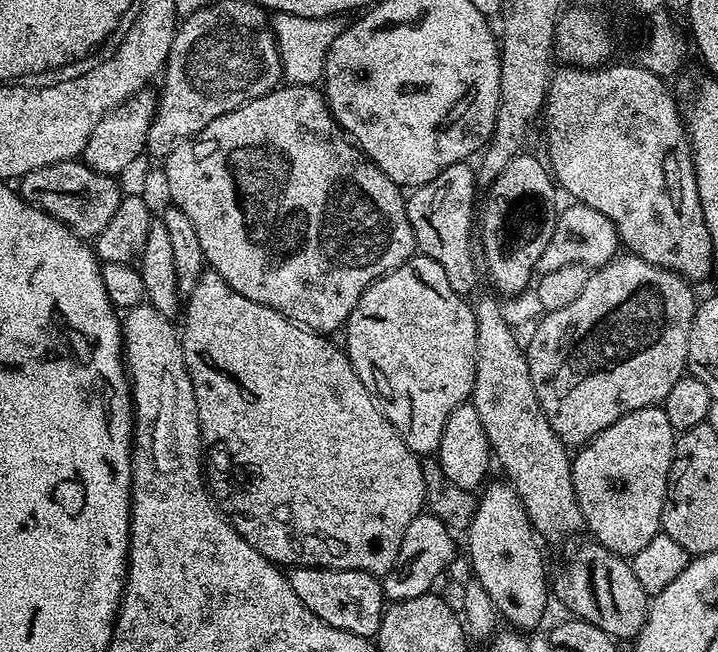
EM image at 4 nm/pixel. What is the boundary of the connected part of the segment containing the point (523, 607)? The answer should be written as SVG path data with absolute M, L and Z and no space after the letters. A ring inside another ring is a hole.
M508 482L502 484L489 483L483 489L482 495L476 502L476 513L466 529L468 536L468 556L472 559L472 573L476 581L490 594L497 613L509 620L511 627L516 630L536 628L544 611L548 608L548 576L544 573L544 556L536 545L538 536L533 529L527 510L520 496Z

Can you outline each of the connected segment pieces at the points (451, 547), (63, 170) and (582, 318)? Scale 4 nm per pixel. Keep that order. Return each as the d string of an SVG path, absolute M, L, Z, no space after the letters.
M421 514L406 526L406 538L398 550L396 565L382 577L385 601L409 600L433 591L432 583L444 572L444 567L456 552L453 533L437 516Z
M80 158L63 160L28 172L20 177L18 191L27 204L34 204L50 213L81 238L94 238L106 230L106 222L114 218L114 210L118 210L122 199L120 185L113 177L98 174Z
M620 254L589 275L582 294L570 306L547 313L532 328L537 327L532 341L526 344L530 378L554 434L564 445L586 444L618 418L634 410L663 405L666 394L688 366L690 330L698 303L692 288L678 272L667 272L637 256Z

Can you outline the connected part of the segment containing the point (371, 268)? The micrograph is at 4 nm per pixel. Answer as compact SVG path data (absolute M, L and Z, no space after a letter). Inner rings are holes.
M290 84L267 92L265 96L254 98L226 114L222 118L214 118L210 126L206 126L190 140L183 140L170 155L163 161L162 171L166 176L169 192L172 195L171 203L194 222L194 231L198 233L198 242L202 242L204 259L211 271L218 273L238 294L258 302L262 306L270 306L278 310L303 328L310 328L321 334L336 334L347 325L354 306L362 298L362 294L372 283L385 272L402 266L417 251L414 230L410 226L408 205L405 193L400 185L395 184L372 160L368 159L355 143L346 135L343 128L332 117L328 108L328 101L324 99L323 91L311 84Z

